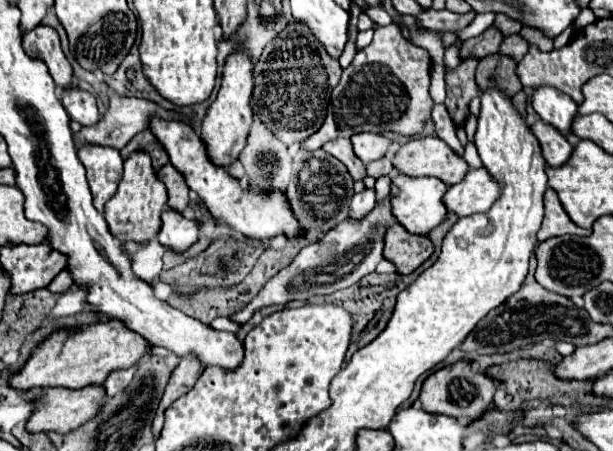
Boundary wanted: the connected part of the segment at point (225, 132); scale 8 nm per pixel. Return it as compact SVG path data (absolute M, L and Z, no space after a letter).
M244 42L236 44L236 50L226 58L222 70L222 84L216 94L216 100L206 110L202 120L202 140L208 144L208 154L220 166L230 166L230 162L242 152L250 124L252 124L252 108L250 108L250 94L252 94L252 58Z

